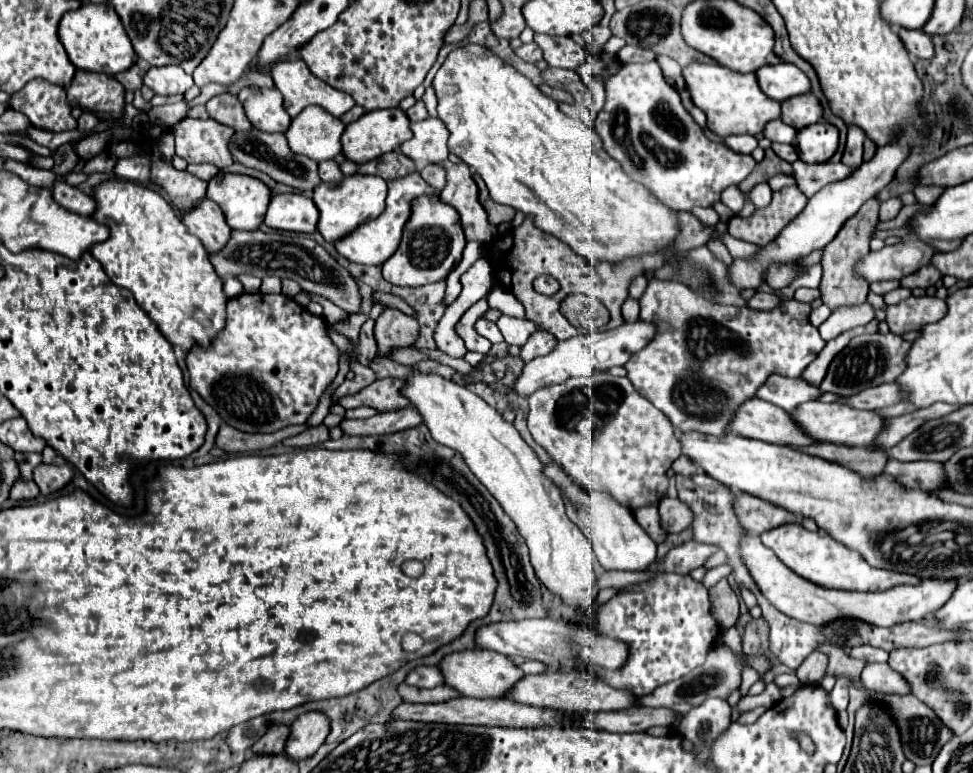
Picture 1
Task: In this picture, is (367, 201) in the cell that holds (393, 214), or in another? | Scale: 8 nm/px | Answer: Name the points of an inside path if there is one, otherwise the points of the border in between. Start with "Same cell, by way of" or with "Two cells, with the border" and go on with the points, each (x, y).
Two cells, with the border (348, 236), (350, 233), (356, 232), (360, 225), (376, 219), (376, 217), (379, 217), (384, 212), (387, 197), (387, 180)

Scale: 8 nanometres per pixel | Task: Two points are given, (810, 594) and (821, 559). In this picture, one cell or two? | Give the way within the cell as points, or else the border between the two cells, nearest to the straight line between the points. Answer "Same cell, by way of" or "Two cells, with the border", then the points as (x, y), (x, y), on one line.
Two cells, with the border (768, 548), (771, 549), (771, 552), (775, 553), (775, 556), (788, 569), (792, 569), (796, 575), (811, 581), (813, 584), (828, 589), (868, 592)

